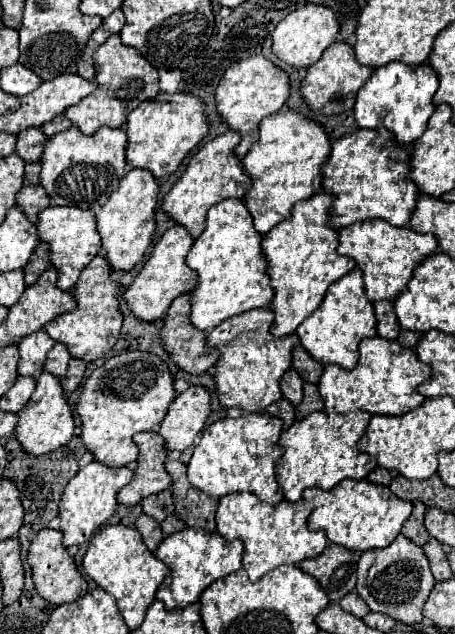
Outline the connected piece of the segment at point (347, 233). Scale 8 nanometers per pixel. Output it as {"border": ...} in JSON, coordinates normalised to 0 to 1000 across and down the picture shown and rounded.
{"border":[[[837,345],[820,349],[789,349],[763,358],[745,361],[745,386],[741,399],[776,409],[785,421],[798,427],[798,446],[802,446],[802,465],[811,475],[829,472],[855,472],[864,475],[881,456],[903,440],[903,431],[921,412],[943,405],[960,393],[960,380],[943,371],[912,368],[899,358],[864,358]]]}

